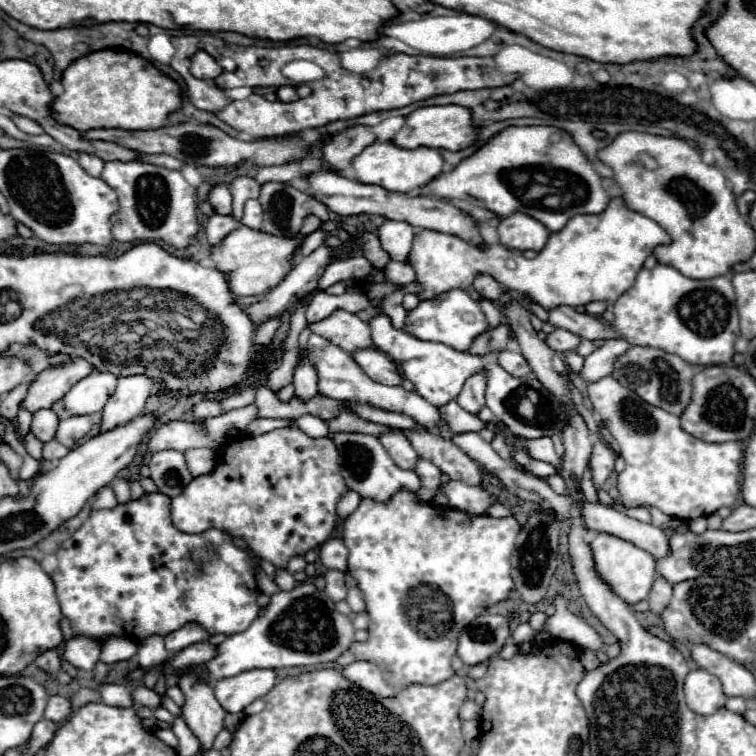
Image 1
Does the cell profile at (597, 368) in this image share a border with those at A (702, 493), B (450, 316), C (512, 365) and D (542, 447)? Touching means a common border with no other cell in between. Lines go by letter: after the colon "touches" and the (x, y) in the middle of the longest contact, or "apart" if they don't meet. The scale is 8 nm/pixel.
A: touches (598, 379)
B: apart
C: apart
D: apart

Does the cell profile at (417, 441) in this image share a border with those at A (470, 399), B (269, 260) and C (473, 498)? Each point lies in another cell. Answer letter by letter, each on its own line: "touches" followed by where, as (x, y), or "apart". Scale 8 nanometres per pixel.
A: apart
B: apart
C: touches (466, 483)

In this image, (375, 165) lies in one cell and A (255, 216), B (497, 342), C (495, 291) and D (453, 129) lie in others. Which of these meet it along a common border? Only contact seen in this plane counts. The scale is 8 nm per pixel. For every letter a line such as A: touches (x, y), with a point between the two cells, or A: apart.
A: apart
B: apart
C: apart
D: touches (414, 148)

